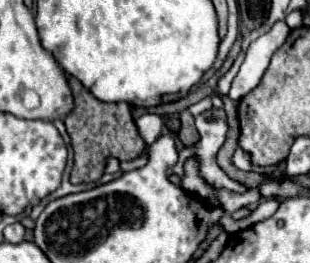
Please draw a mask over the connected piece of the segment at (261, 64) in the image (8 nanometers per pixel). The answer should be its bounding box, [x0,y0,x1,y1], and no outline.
[228,21,290,101]

